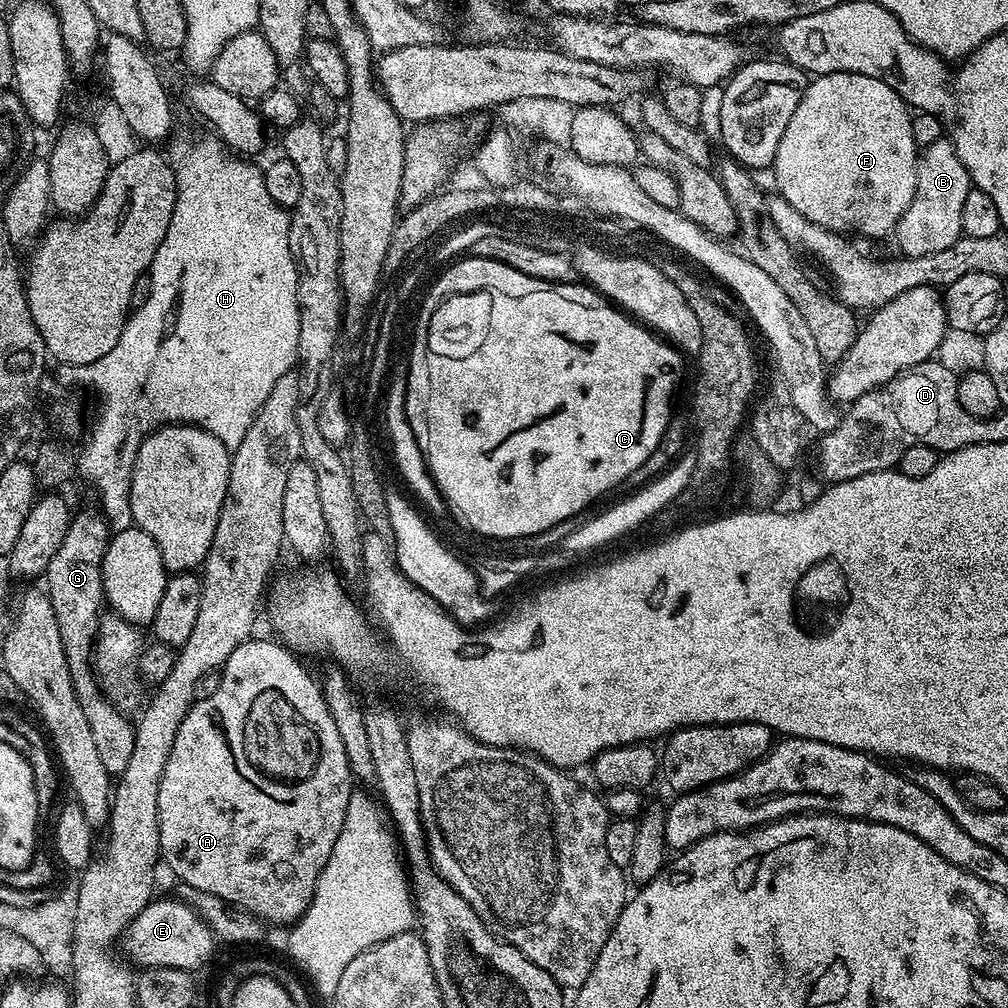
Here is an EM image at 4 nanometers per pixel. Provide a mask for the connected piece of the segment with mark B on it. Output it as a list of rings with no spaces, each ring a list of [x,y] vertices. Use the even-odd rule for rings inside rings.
[[[942,138],[930,146],[926,146],[919,153],[916,161],[916,189],[910,206],[906,206],[906,214],[896,223],[894,241],[901,248],[905,257],[934,254],[938,250],[946,250],[946,246],[954,246],[954,242],[962,235],[962,205],[966,202],[966,194],[973,187],[972,177],[969,176],[966,166],[956,153],[952,141]]]

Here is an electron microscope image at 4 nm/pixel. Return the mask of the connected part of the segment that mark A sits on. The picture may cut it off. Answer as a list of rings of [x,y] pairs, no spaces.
[[[256,639],[245,640],[234,650],[234,654],[230,654],[219,673],[218,690],[197,699],[178,730],[178,738],[174,738],[174,750],[170,750],[170,762],[166,762],[166,770],[162,770],[162,782],[158,786],[160,855],[163,863],[168,863],[169,870],[177,876],[175,879],[179,883],[194,886],[206,894],[214,894],[269,925],[291,926],[312,904],[318,878],[326,862],[330,862],[330,850],[334,850],[338,834],[342,834],[342,822],[346,822],[346,806],[350,806],[354,791],[354,777],[348,765],[346,750],[342,747],[338,726],[334,726],[334,718],[330,718],[330,710],[324,701],[317,677],[312,677],[296,661],[299,660],[297,653],[285,648],[283,643],[275,639]]]

